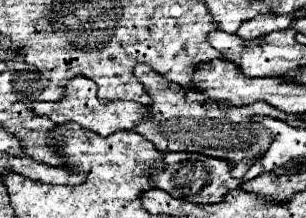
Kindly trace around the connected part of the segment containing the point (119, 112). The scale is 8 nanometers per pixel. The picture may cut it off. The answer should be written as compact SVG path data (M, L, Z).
M77 75L73 79L69 79L69 83L65 85L65 95L61 101L41 101L41 103L33 103L31 111L37 115L43 115L47 119L51 119L53 123L79 123L81 127L99 133L99 135L111 135L117 129L133 129L133 125L137 123L137 119L149 117L147 107L133 103L133 101L101 101L95 95L95 83L83 75Z

